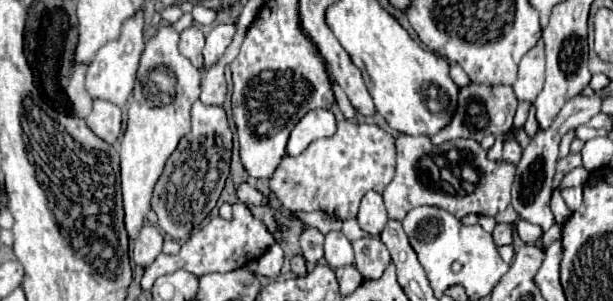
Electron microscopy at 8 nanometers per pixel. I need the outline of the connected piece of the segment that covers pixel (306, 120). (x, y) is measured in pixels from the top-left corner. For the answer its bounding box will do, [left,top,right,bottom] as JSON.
[287,110,335,156]

